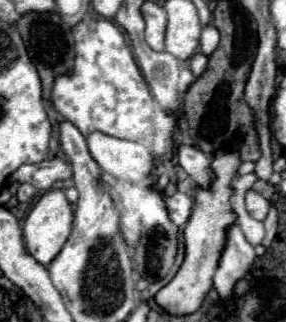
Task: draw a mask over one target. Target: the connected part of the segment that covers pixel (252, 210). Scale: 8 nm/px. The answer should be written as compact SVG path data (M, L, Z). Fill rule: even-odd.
M247 191L245 199L247 199L249 215L257 221L263 221L267 217L267 211L269 211L269 201L265 197L261 197L259 193L255 193L255 191Z

